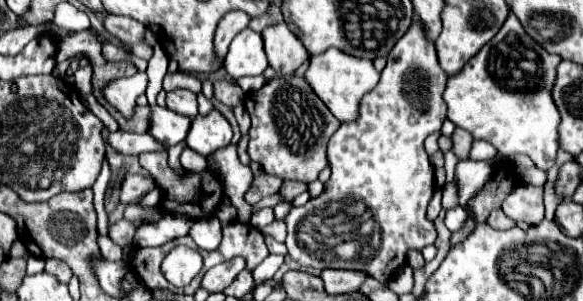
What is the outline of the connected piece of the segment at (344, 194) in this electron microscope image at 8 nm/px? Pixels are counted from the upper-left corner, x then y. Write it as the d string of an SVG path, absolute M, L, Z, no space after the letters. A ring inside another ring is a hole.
M415 21L413 25L411 25L411 29L407 31L407 35L403 35L401 39L399 39L399 43L393 47L393 51L387 55L387 65L385 65L385 69L383 69L383 73L381 73L381 81L379 81L379 85L373 89L373 91L369 91L363 99L361 99L361 103L359 103L359 117L355 119L355 121L347 121L347 123L341 123L341 127L335 131L335 135L329 139L329 143L327 143L327 157L331 155L331 177L329 177L329 181L325 183L325 189L323 189L323 193L319 195L319 197L315 197L315 199L311 199L309 203L305 203L303 207L291 207L291 211L287 213L287 217L285 217L285 223L287 223L287 241L285 241L285 245L287 245L287 249L289 249L289 257L293 259L293 261L297 261L299 265L311 265L311 267L315 267L315 269L351 269L351 271L363 271L365 275L369 275L369 277L373 277L373 279L377 279L379 283L383 283L383 285L387 285L387 281L401 269L401 267L405 267L405 263L407 263L407 253L411 251L411 249L415 249L415 251L421 251L425 245L433 245L435 243L435 239L437 239L437 229L435 229L435 225L427 219L427 205L429 205L429 201L431 201L431 197L433 197L433 189L435 189L435 175L433 175L433 165L429 163L429 155L425 153L425 149L423 149L423 141L425 141L425 137L429 135L429 133L433 133L433 131L439 131L441 129L441 125L443 125L443 119L447 117L447 105L443 103L443 87L447 85L447 73L439 67L439 63L437 63L437 51L435 51L435 45L431 43L431 41L427 41L425 37L423 37L423 27L419 27L419 23ZM315 239L323 239L321 243L317 243Z

